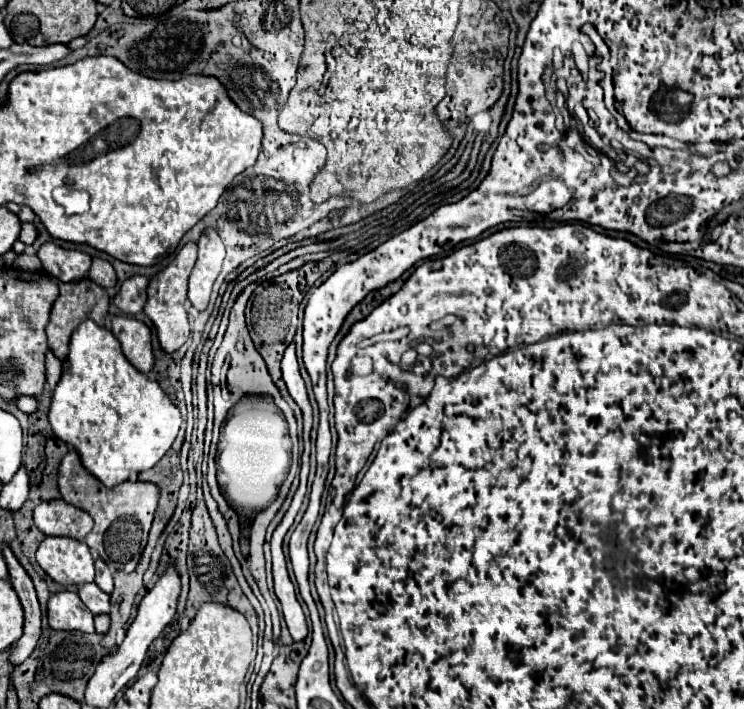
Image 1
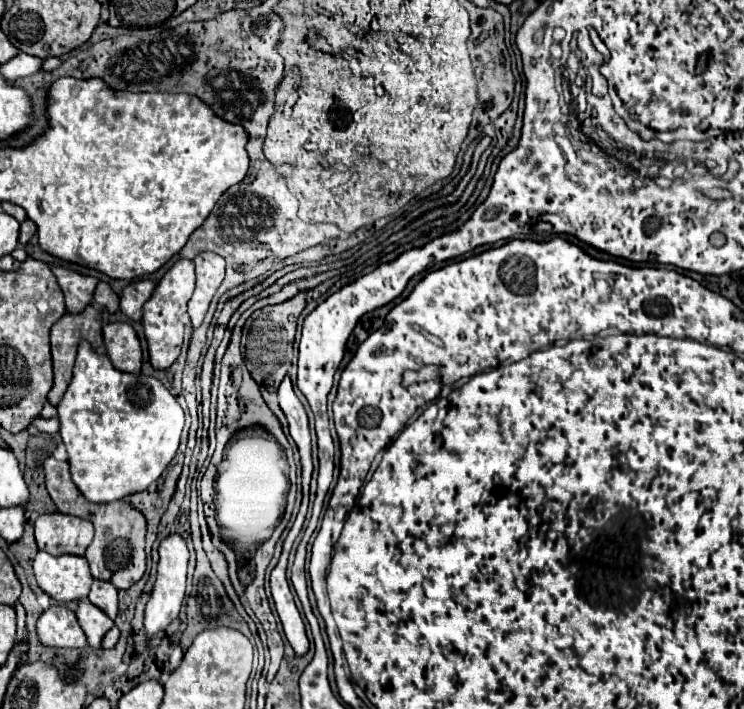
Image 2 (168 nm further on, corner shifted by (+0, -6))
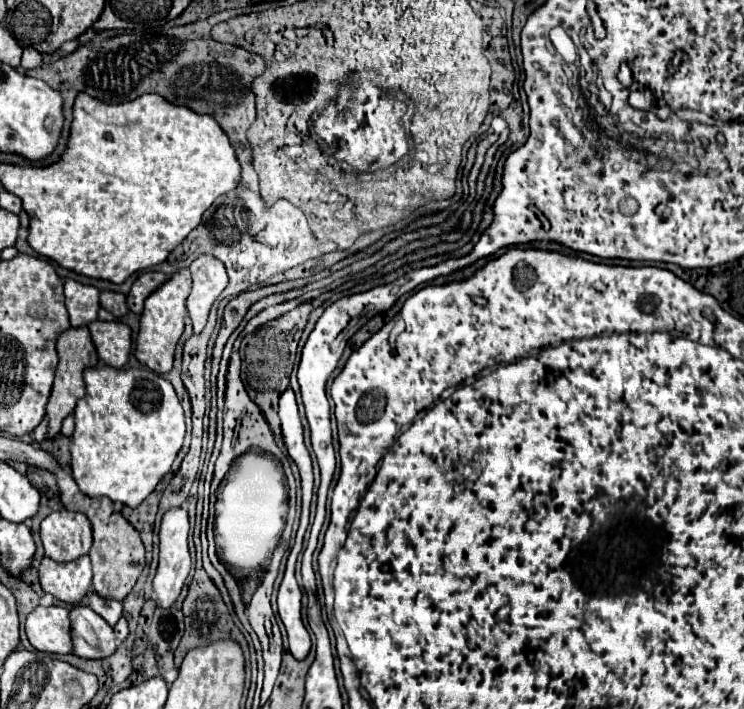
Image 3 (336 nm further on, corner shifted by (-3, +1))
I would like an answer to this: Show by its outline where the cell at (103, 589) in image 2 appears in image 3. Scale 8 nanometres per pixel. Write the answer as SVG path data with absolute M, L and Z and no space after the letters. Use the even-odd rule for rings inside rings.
M93 591L87 593L87 599L89 599L91 609L99 613L109 625L115 625L119 621L123 605L117 603L117 599L101 599L101 595L93 595Z

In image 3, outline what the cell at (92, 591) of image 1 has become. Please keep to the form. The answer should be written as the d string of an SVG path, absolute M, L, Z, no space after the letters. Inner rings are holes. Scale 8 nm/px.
M79 605L71 609L71 633L73 651L85 659L109 657L115 649L115 633L101 615L97 615L89 605Z

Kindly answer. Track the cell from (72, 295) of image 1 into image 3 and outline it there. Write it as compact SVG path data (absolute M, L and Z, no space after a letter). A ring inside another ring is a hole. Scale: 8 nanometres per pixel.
M83 325L83 327L69 327L67 331L63 331L63 333L59 335L59 339L57 339L57 353L59 353L59 367L57 367L53 391L51 391L51 397L49 397L49 403L47 403L49 437L53 437L53 435L59 433L63 419L73 411L77 399L81 399L81 395L85 395L83 369L85 369L85 367L93 367L93 365L97 365L97 361L99 361L87 325Z

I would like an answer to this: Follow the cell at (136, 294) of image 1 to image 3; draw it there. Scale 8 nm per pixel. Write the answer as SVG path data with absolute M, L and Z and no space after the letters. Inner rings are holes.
M157 271L141 273L141 275L135 279L135 283L133 283L133 287L131 287L129 295L127 295L127 305L129 305L129 309L131 309L133 313L143 313L143 301L145 301L165 279L167 279L167 275L157 273Z

